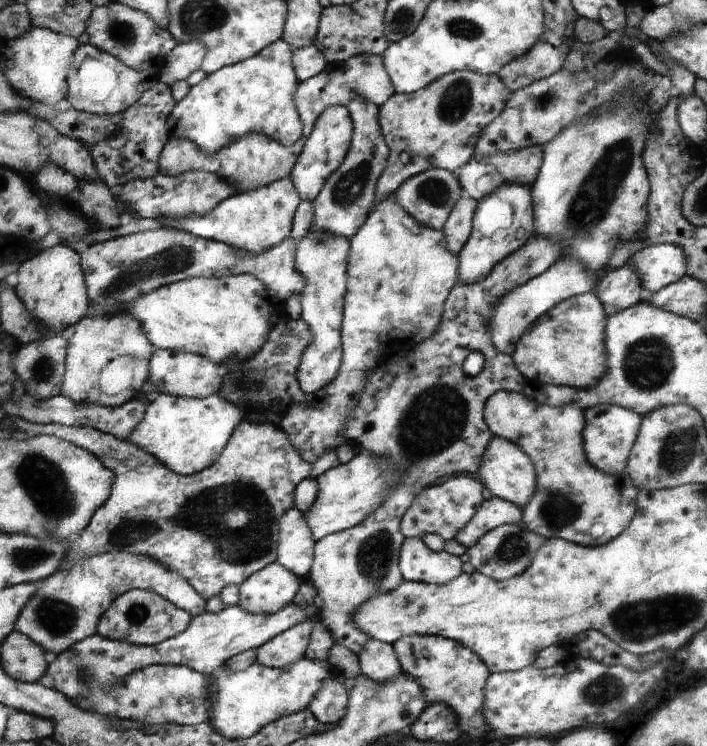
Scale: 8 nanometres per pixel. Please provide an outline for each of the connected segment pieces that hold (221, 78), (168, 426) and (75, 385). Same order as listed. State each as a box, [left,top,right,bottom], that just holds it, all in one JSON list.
[[167,39,303,154],[128,393,244,475],[58,310,156,407]]

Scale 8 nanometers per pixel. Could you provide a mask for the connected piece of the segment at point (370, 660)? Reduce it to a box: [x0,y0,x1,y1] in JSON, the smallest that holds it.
[358,639,401,682]

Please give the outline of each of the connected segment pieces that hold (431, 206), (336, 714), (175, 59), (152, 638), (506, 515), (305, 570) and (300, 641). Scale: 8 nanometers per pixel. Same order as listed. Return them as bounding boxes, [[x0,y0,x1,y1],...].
[[392,168,460,230],[307,673,350,726],[159,40,207,86],[100,589,194,645],[455,497,523,549],[280,508,315,580],[256,620,313,668]]

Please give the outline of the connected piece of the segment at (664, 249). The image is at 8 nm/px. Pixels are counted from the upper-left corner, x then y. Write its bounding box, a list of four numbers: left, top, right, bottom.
[628,243,686,292]

